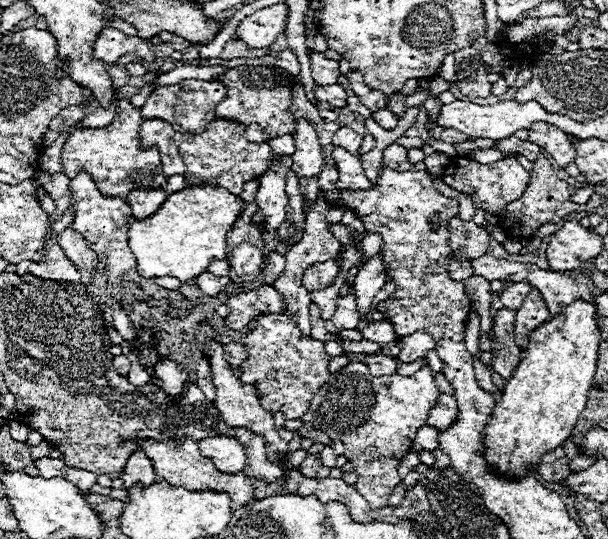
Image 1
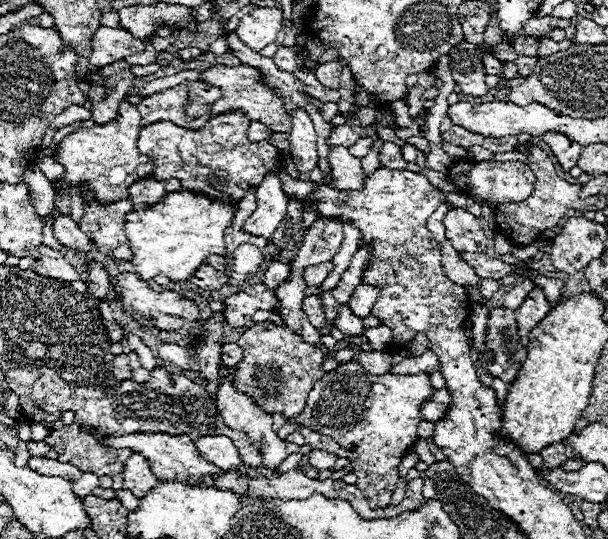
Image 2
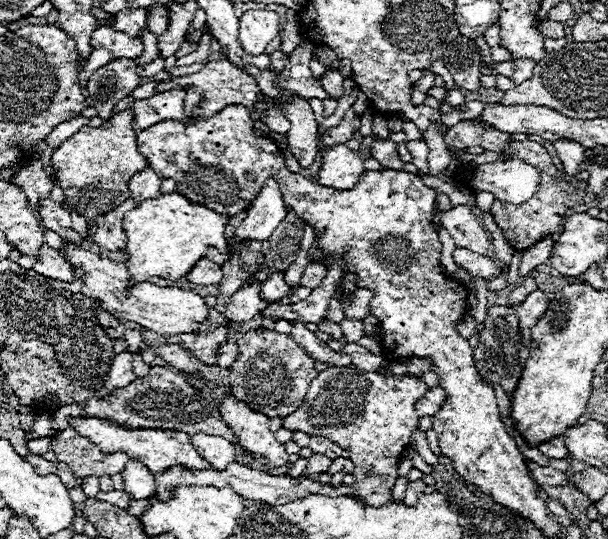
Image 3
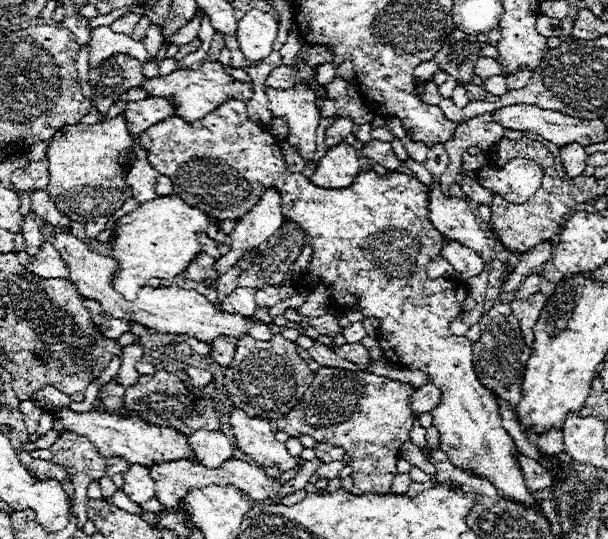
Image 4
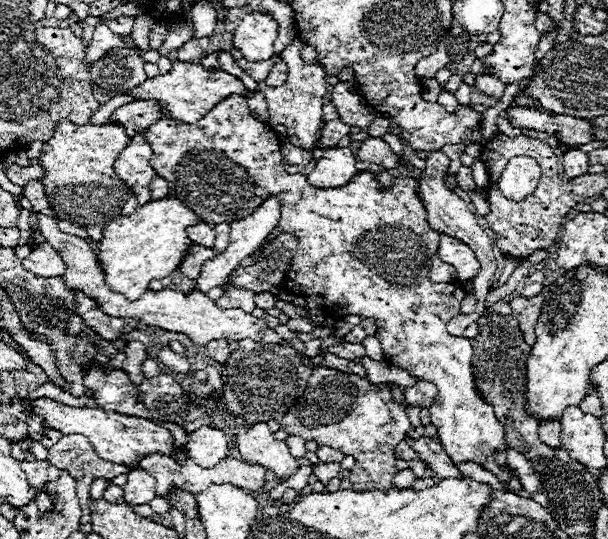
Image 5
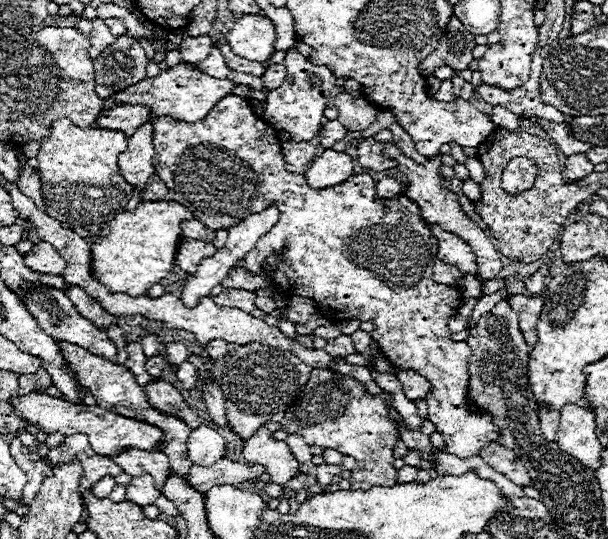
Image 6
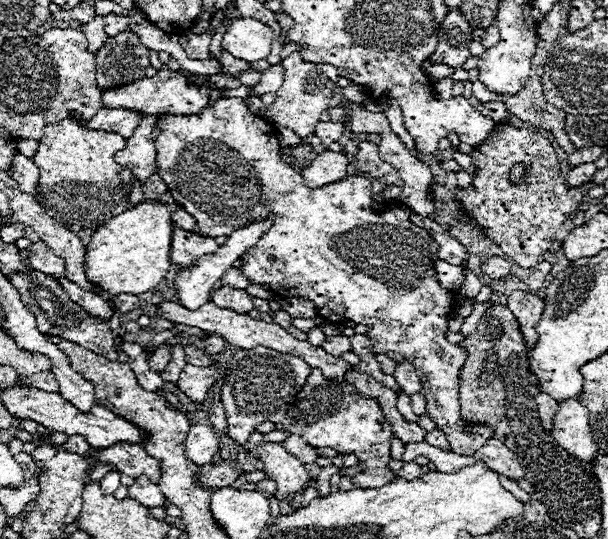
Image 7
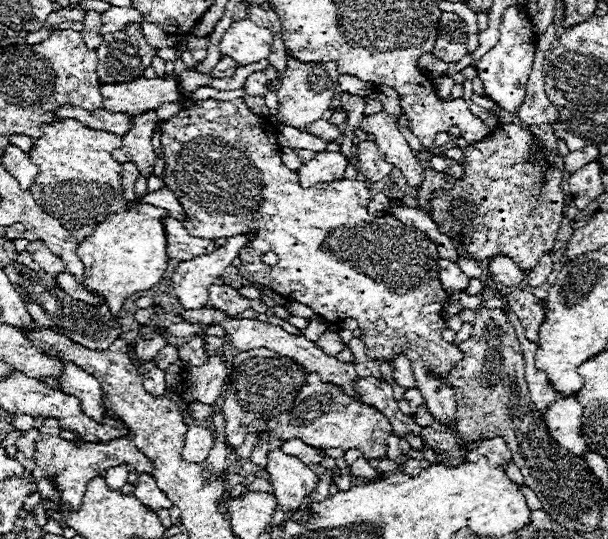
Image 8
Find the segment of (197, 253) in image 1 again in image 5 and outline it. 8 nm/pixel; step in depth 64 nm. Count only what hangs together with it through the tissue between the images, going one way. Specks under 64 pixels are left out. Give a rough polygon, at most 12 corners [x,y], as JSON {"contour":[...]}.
{"contour":[[178,198],[106,224],[106,284],[128,300],[180,268],[200,218]]}

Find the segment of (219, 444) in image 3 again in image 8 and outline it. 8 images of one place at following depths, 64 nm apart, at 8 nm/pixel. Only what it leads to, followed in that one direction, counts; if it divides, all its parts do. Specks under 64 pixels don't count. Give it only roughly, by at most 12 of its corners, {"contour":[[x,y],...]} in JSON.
{"contour":[[190,426],[184,440],[186,462],[204,462],[214,446],[214,432]]}

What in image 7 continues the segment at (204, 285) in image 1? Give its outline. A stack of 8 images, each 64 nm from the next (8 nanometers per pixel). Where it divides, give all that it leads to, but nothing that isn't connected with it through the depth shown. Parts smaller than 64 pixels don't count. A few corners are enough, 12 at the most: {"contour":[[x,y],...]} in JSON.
{"contour":[[174,226],[174,264],[190,266],[214,254],[214,238],[196,236]]}

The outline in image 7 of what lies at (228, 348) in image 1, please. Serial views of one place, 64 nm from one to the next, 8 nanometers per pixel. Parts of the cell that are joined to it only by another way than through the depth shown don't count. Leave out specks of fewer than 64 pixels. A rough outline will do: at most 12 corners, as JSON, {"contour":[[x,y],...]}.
{"contour":[[214,336],[204,340],[208,354],[222,354],[224,338]]}

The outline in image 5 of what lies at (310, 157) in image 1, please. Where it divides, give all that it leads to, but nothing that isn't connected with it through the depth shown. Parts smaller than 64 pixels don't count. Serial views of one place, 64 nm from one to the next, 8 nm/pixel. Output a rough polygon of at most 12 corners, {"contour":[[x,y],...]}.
{"contour":[[294,38],[280,58],[286,86],[258,90],[268,124],[284,124],[290,144],[314,150],[328,96],[324,68],[302,62]]}

